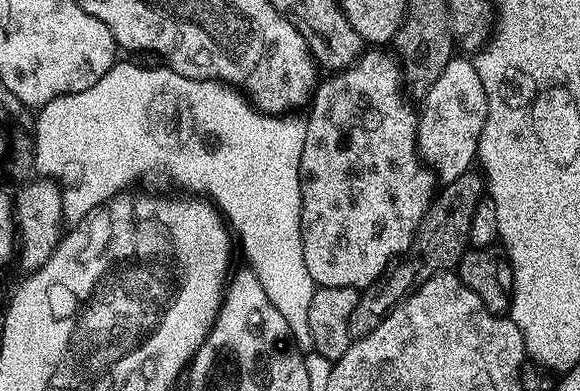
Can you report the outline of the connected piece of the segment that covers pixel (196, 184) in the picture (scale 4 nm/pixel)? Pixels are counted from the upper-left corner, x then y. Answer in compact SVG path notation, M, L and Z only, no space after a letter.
M118 61L91 89L60 95L40 108L36 112L37 131L32 132L36 174L60 184L64 222L69 225L82 223L96 207L128 192L132 183L148 175L166 175L175 186L194 191L194 196L206 195L204 198L224 216L236 238L241 238L241 247L249 258L248 270L259 277L267 301L287 321L294 343L302 352L312 352L307 313L315 284L307 273L307 261L303 261L301 236L301 158L306 120L296 119L293 113L260 111L236 87L215 79L183 77L168 66L160 66L136 67Z

